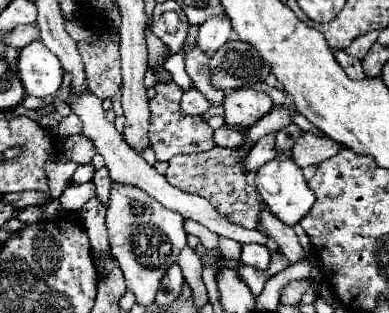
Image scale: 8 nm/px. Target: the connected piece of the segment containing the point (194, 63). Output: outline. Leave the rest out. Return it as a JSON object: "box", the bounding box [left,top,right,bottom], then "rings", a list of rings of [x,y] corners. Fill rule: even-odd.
{"box":[186,26,220,106],"rings":[[[190,26],[186,42],[188,42],[188,50],[186,50],[186,72],[194,84],[194,88],[198,88],[212,106],[220,106],[218,102],[218,90],[212,88],[210,84],[210,68],[208,68],[208,56],[204,52],[200,52],[200,48],[196,48],[196,34],[198,34],[198,26]]]}

